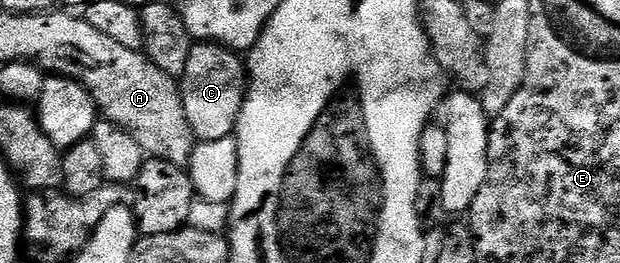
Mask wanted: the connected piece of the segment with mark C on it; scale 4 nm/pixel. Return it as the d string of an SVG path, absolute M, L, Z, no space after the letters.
M198 42L191 47L180 87L184 110L199 141L235 135L242 103L248 95L248 68L238 56L235 49L215 42Z

